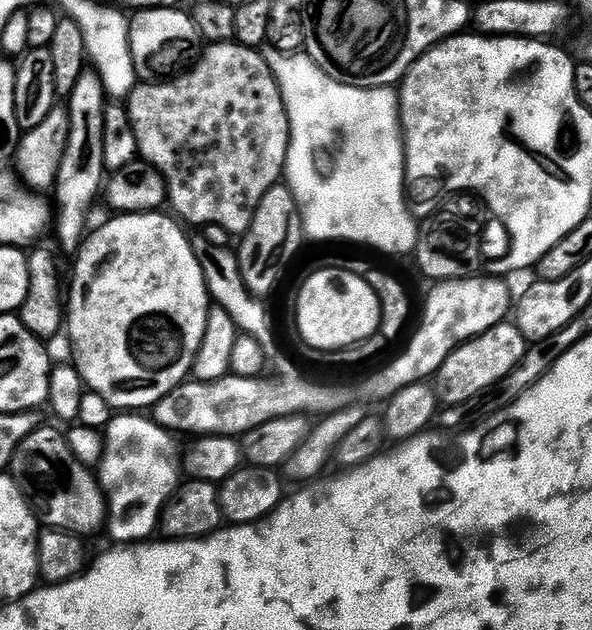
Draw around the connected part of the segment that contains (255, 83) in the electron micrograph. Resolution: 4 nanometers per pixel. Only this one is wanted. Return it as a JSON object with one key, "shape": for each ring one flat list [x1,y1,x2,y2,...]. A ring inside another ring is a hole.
{"shape":[[239,42,226,44,209,43,200,59,191,68,185,70,182,75,177,76,176,79,165,80,158,84,137,83,136,89,134,89,131,96,127,97,126,107,130,122,134,126,134,138,138,142,139,159,143,163,151,164,152,167,158,170,158,174,164,180,166,200,170,208,172,204,173,210,171,209,171,211,185,225,197,224,197,226,203,226,205,224,213,224,214,226,222,226,222,230,226,230,229,237,243,237,244,233,250,230,250,222,254,222,254,214,258,210,262,198,266,198,268,191,276,184,281,183,282,177,285,175,288,163,288,147,292,137,288,111,282,102,280,87,275,78,273,78,270,66,265,62,263,55,257,49,248,48]]}

